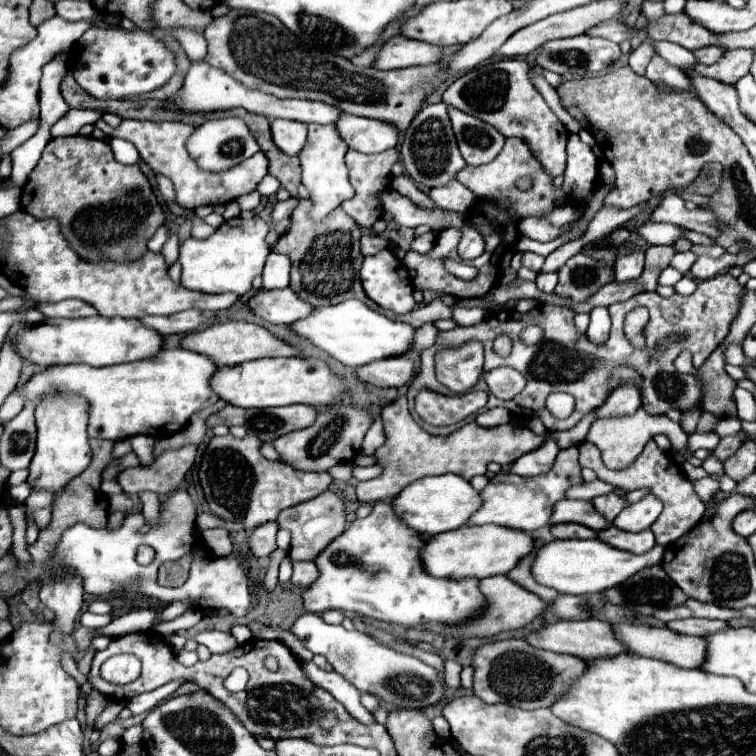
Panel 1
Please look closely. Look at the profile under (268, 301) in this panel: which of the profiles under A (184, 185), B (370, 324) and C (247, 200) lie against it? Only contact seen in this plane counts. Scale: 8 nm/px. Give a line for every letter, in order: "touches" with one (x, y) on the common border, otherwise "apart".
A: apart
B: touches (302, 318)
C: apart

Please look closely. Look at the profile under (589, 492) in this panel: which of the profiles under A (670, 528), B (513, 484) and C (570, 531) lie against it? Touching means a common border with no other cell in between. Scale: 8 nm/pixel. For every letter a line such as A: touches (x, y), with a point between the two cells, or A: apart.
A: touches (607, 483)
B: touches (570, 486)
C: apart

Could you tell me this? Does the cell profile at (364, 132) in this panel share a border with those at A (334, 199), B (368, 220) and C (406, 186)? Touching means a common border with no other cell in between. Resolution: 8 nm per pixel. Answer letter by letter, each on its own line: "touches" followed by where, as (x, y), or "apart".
A: touches (341, 136)
B: touches (372, 153)
C: apart

